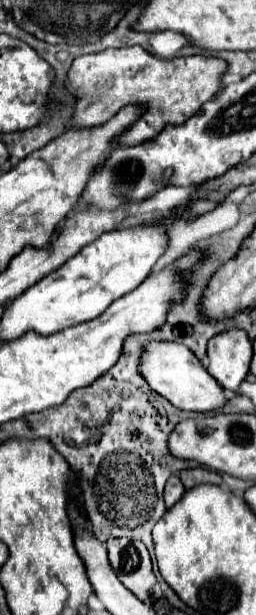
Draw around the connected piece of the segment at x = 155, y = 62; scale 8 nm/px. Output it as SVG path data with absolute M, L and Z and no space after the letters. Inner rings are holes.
M130 46L130 48L110 48L102 50L96 54L84 54L74 60L70 72L68 72L68 86L74 90L78 102L76 102L76 114L74 114L74 126L76 128L90 128L104 124L110 120L120 108L126 104L146 104L148 110L140 116L138 122L132 124L132 128L116 138L118 144L142 144L146 140L156 138L166 126L182 124L188 118L192 118L202 107L204 102L214 100L222 86L222 76L226 74L228 62L222 58L212 58L212 56L186 56L186 58L156 58L148 54L142 46Z

